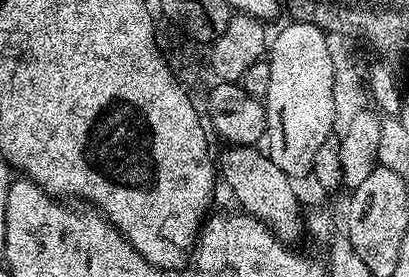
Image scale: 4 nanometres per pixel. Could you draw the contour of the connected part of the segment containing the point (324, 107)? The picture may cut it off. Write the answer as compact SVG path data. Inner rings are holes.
M311 20L296 21L293 25L288 25L280 34L273 36L270 41L270 56L267 58L270 63L270 91L262 99L264 110L266 111L266 119L268 120L268 132L266 134L266 152L268 158L276 164L282 172L290 178L299 179L299 177L308 177L314 167L314 155L322 148L322 143L326 143L328 137L333 136L333 127L335 123L334 113L334 75L335 63L332 59L332 49L330 48L329 34L313 25Z

